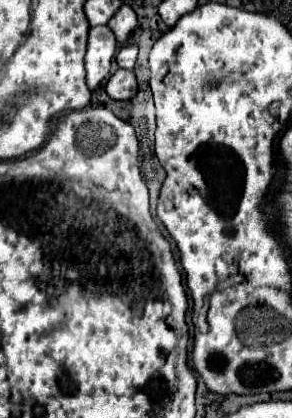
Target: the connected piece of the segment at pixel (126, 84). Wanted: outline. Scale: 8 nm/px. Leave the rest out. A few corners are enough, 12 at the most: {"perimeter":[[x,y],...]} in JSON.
{"perimeter":[[116,70],[106,92],[112,100],[130,100],[138,92],[132,70]]}

